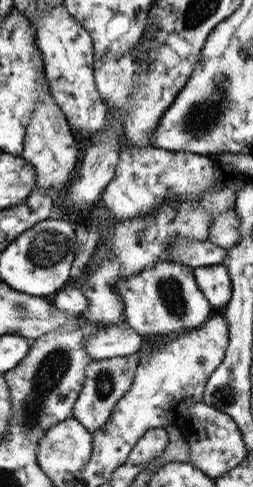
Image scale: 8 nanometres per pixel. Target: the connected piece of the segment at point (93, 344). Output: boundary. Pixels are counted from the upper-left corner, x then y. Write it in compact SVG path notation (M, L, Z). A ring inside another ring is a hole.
M107 325L89 335L86 349L92 360L109 359L133 355L141 348L143 340L144 337L129 325Z

